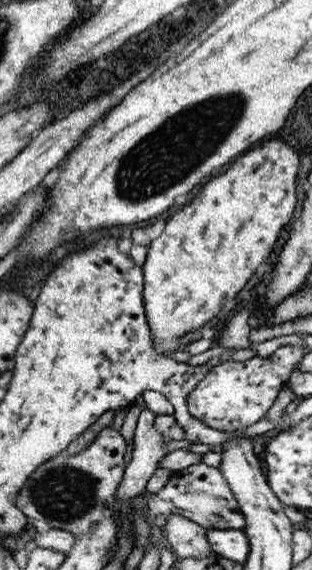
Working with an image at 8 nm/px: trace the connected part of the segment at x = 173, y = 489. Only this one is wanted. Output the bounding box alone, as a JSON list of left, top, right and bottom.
[142,462,245,538]

